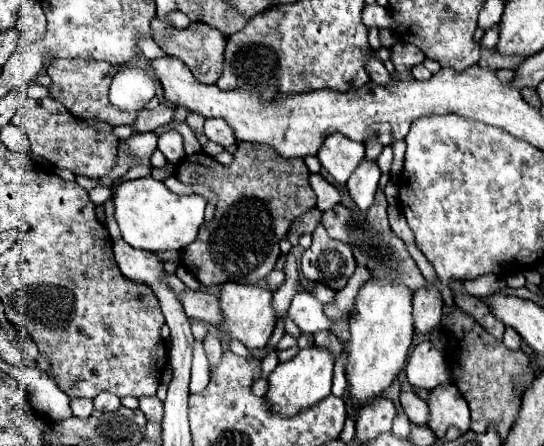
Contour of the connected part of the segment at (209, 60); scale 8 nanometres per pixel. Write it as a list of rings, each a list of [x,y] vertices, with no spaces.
[[[156,16],[156,18],[152,18],[152,38],[162,48],[164,54],[180,58],[200,82],[204,82],[204,84],[216,84],[216,80],[220,78],[222,68],[224,68],[226,36],[218,28],[212,28],[212,26],[204,24],[204,22],[190,22],[188,28],[178,30],[178,28],[168,28]]]

